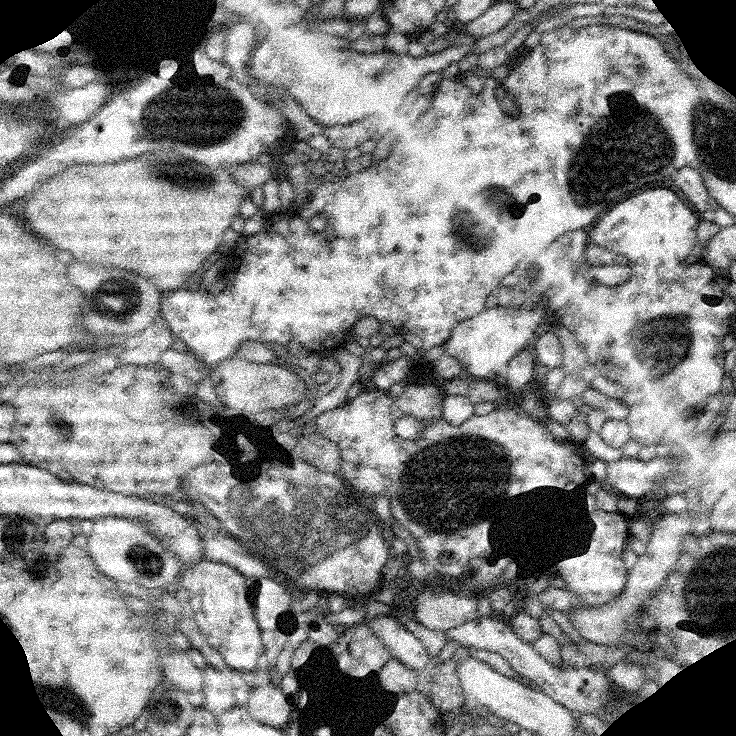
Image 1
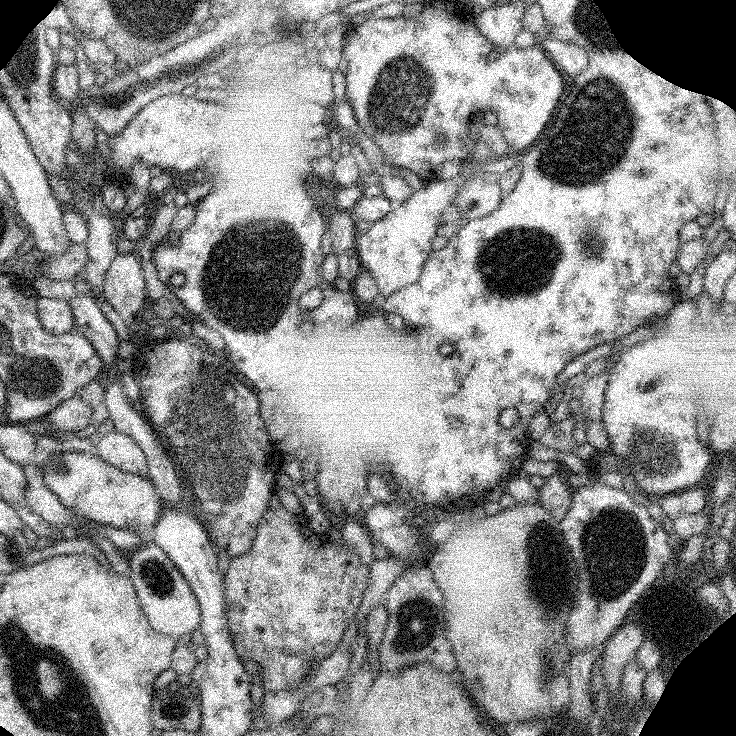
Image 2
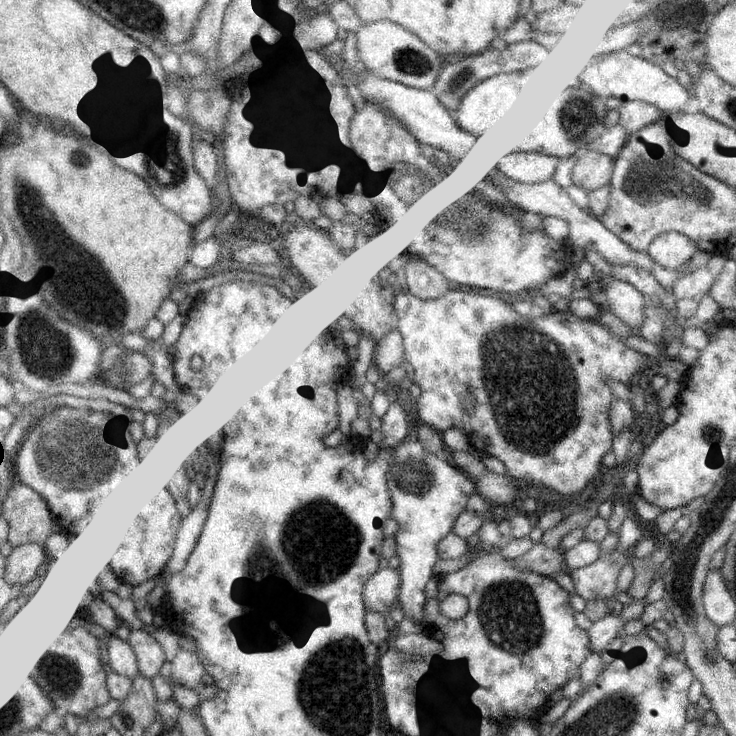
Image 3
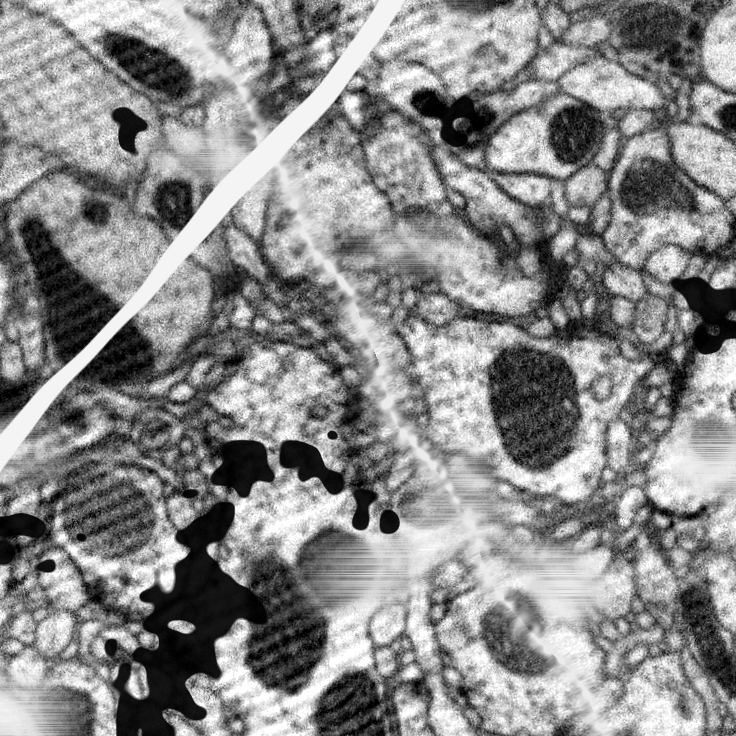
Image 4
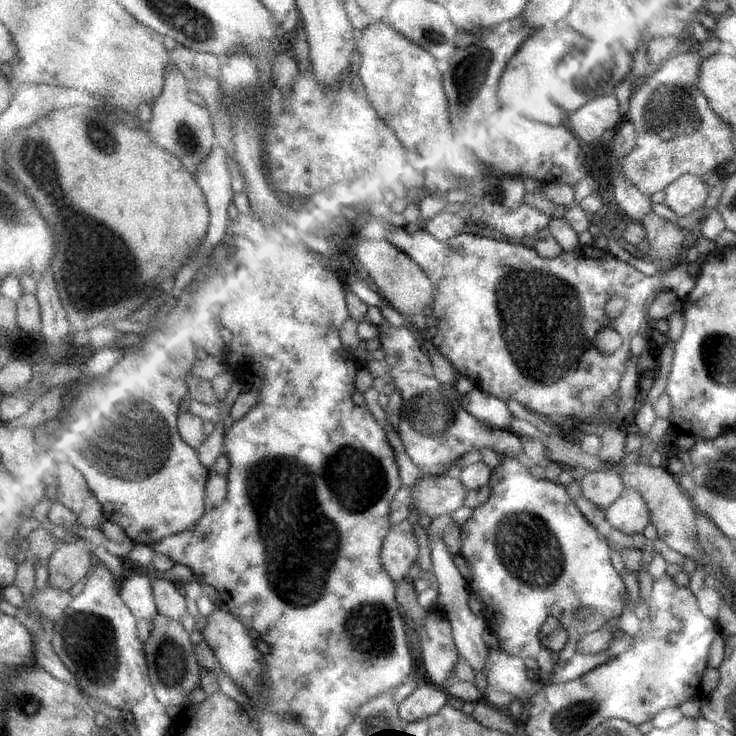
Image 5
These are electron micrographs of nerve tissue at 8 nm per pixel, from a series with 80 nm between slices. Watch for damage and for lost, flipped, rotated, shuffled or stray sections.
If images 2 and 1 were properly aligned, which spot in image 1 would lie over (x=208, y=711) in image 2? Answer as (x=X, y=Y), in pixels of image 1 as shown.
(x=14, y=509)

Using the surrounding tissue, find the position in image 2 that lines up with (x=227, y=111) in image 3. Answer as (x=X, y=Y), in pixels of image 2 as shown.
(x=331, y=641)

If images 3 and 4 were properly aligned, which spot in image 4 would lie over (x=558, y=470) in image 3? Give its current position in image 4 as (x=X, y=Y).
(x=562, y=485)

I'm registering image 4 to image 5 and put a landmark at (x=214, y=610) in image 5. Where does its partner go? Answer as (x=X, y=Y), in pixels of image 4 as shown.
(x=200, y=690)

